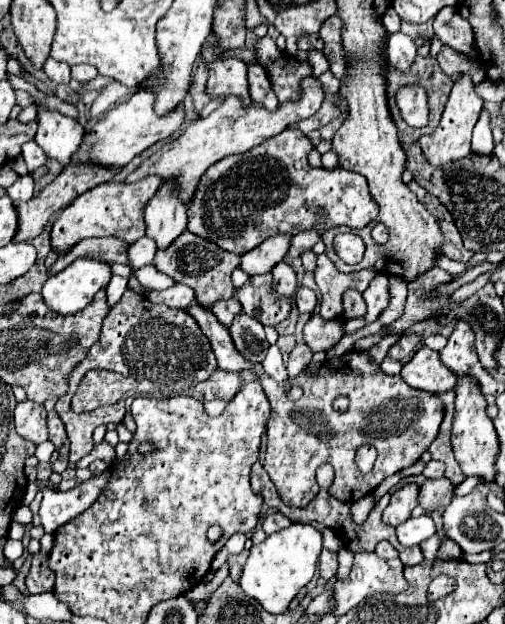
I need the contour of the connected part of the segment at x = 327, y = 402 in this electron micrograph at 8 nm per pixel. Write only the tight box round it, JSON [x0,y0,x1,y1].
[187,303,445,505]

